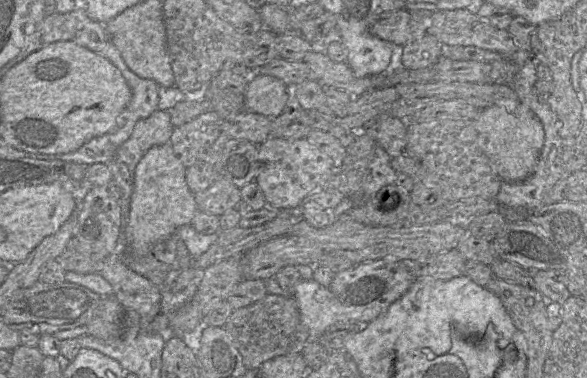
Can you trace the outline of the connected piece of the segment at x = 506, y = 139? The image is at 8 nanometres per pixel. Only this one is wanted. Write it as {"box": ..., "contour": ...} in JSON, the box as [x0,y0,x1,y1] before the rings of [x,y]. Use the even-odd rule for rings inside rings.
{"box":[475,102,545,182],"contour":[[[519,102],[513,112],[499,105],[482,109],[475,128],[481,150],[503,182],[522,182],[533,173],[544,145],[545,131],[528,106]]]}

